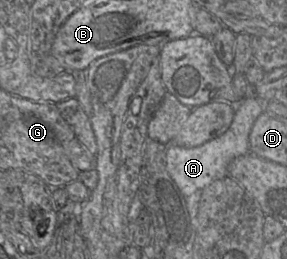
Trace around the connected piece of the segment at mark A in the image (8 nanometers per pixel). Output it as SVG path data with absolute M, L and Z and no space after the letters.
M250 95L250 96L247 96L245 97L243 100L240 101L239 104L236 105L236 111L235 111L235 115L234 115L234 118L233 118L233 121L231 123L231 126L229 127L229 129L224 133L222 134L221 136L213 139L213 140L210 140L200 146L197 146L197 147L191 147L191 148L187 148L187 147L181 147L181 146L178 146L174 143L169 143L167 145L167 148L166 148L166 155L165 155L165 164L166 164L166 169L169 173L169 175L172 177L172 179L175 181L175 183L177 184L178 188L180 189L184 199L185 199L185 202L187 204L187 208L188 208L188 212L189 212L189 215L190 215L190 220L191 220L191 234L190 234L190 238L192 236L192 231L194 232L197 232L198 230L198 208L199 208L199 202L200 202L200 198L201 198L201 195L202 195L202 192L203 190L205 189L205 187L207 187L209 184L211 184L212 182L214 182L215 180L217 179L221 179L223 177L225 177L227 174L228 174L228 166L229 164L237 157L240 157L240 156L243 156L243 155L246 155L249 153L250 151L250 143L249 143L249 136L250 136L250 132L252 130L252 127L256 121L256 119L260 116L260 114L262 112L265 111L265 103L263 101L261 101L258 97L254 96L254 95Z

